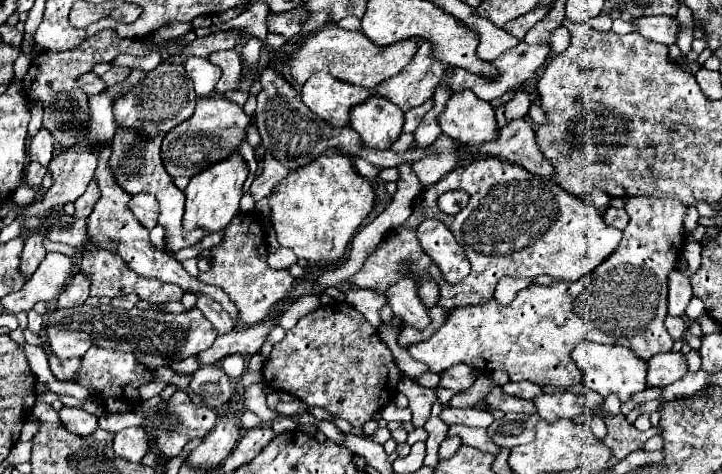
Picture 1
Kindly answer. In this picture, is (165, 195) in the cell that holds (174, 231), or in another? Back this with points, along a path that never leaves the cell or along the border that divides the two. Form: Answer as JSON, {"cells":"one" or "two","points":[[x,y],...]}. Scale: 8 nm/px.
{"cells":"one","points":[[167,213]]}

